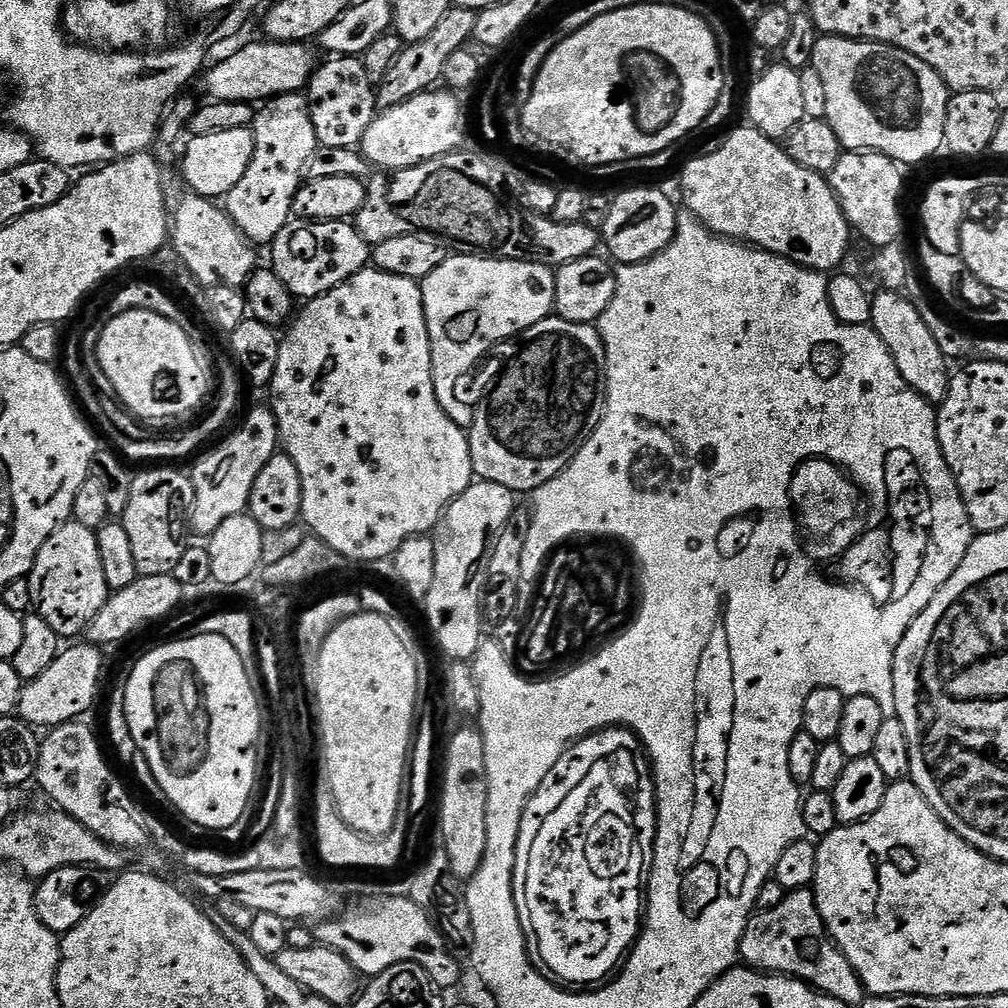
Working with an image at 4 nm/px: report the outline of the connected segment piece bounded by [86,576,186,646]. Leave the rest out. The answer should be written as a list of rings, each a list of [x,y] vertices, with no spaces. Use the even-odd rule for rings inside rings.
[[[140,576],[133,584],[126,586],[126,590],[118,590],[109,595],[108,601],[102,606],[102,610],[98,610],[98,614],[94,614],[94,618],[87,626],[87,643],[97,646],[120,644],[131,632],[138,631],[143,624],[152,624],[155,620],[166,619],[179,606],[183,596],[186,596],[185,589],[181,588],[179,582],[172,576]]]

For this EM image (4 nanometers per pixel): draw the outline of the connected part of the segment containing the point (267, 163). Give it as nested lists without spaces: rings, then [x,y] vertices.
[[[287,92],[284,96],[274,96],[257,111],[254,121],[256,141],[254,142],[254,158],[250,158],[250,166],[246,166],[246,174],[223,197],[222,208],[233,221],[241,235],[253,246],[271,245],[276,235],[290,223],[294,194],[298,194],[304,180],[304,167],[318,147],[314,134],[314,122],[308,113],[308,101],[303,95]]]

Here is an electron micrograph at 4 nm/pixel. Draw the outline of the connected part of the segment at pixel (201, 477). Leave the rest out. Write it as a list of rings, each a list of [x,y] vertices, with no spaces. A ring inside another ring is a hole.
[[[271,407],[254,409],[229,440],[222,441],[213,452],[207,452],[199,457],[201,460],[197,462],[196,469],[190,472],[196,495],[190,509],[190,528],[201,538],[212,536],[226,518],[234,518],[247,509],[250,490],[254,490],[254,478],[258,478],[258,474],[262,474],[262,466],[277,455],[276,420]]]

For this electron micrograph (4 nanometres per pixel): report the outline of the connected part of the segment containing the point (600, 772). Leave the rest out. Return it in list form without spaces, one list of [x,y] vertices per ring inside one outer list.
[[[605,728],[599,732],[593,732],[591,736],[586,736],[577,744],[572,745],[567,752],[562,754],[562,758],[554,766],[554,770],[550,770],[550,774],[546,774],[546,778],[538,786],[538,790],[531,798],[528,799],[528,805],[524,807],[522,814],[522,822],[518,830],[518,842],[516,843],[516,861],[514,862],[514,902],[516,909],[527,910],[532,920],[532,930],[536,934],[536,940],[540,942],[541,956],[553,962],[560,962],[565,960],[566,963],[572,967],[572,972],[564,972],[560,976],[559,983],[564,986],[576,986],[572,984],[588,984],[584,986],[596,986],[603,976],[611,977],[617,971],[618,965],[625,959],[626,953],[635,945],[641,931],[642,931],[642,885],[646,880],[646,869],[650,864],[650,853],[656,843],[656,786],[654,783],[654,773],[650,767],[650,761],[645,753],[644,746],[640,742],[640,737],[629,732],[626,728]]]

